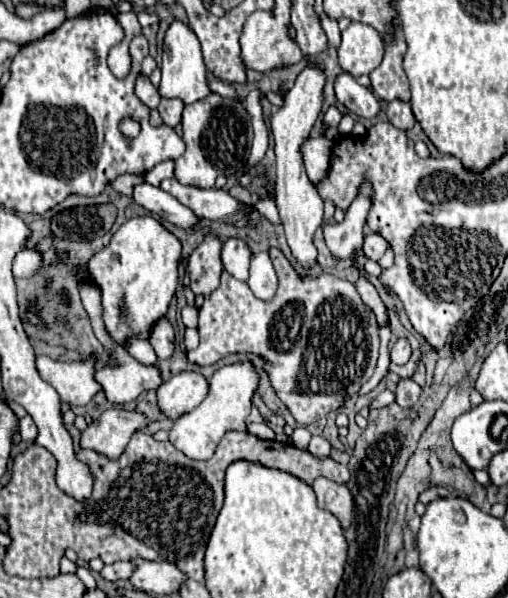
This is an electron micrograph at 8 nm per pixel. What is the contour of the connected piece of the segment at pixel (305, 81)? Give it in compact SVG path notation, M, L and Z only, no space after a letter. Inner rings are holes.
M307 66L295 80L295 86L285 96L283 108L271 118L271 132L275 138L275 154L277 154L275 202L279 208L281 222L285 226L285 236L291 254L303 268L313 268L317 264L317 248L313 244L313 234L323 224L323 200L321 196L317 196L317 190L313 188L305 172L299 148L309 138L311 128L321 112L323 86L325 86L325 74L315 66Z

